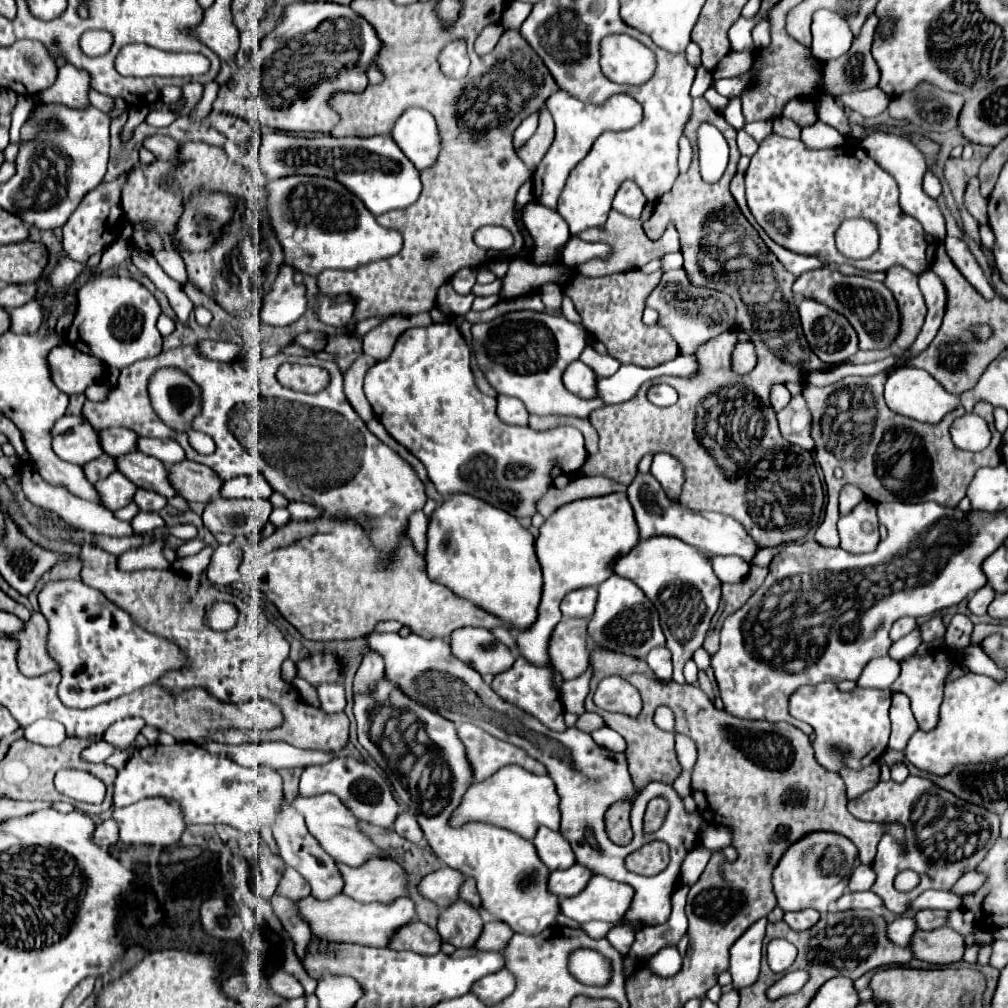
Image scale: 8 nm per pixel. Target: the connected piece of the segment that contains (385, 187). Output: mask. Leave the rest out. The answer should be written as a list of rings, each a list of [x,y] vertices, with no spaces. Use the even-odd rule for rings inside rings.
[[[269,132],[269,180],[293,174],[325,176],[329,180],[345,184],[345,188],[349,188],[349,192],[355,192],[355,196],[375,216],[407,208],[421,194],[419,170],[399,150],[391,136],[335,138],[331,134],[323,134],[317,138],[305,138],[285,132]]]

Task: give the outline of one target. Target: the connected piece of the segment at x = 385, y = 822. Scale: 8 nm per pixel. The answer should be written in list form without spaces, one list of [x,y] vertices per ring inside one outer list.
[[[335,756],[331,762],[323,766],[307,766],[301,774],[301,784],[299,792],[302,796],[314,796],[331,792],[339,796],[339,800],[357,816],[361,822],[369,822],[373,826],[389,828],[393,826],[395,818],[399,816],[399,804],[395,802],[391,788],[387,784],[387,778],[377,772],[373,766],[367,762],[359,762],[355,758],[345,758],[345,756]]]

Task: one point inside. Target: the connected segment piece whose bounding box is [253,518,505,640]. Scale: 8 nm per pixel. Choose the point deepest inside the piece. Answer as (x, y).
(327, 582)

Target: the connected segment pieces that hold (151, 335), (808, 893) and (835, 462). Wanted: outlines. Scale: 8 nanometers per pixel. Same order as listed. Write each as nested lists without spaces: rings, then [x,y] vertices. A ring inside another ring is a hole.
[[[97,276],[89,280],[77,294],[79,308],[75,314],[75,330],[89,352],[107,366],[123,370],[125,366],[153,358],[161,352],[161,334],[155,322],[161,314],[159,302],[153,294],[133,278],[125,276]]]
[[[811,832],[805,834],[801,840],[791,844],[781,860],[777,862],[777,868],[773,870],[773,892],[777,896],[777,906],[783,912],[799,912],[801,908],[813,908],[821,914],[829,910],[829,904],[833,904],[837,898],[843,896],[847,890],[847,876],[857,866],[857,848],[851,840],[847,840],[841,834],[835,832]],[[827,846],[835,846],[843,854],[843,866],[837,874],[823,874],[821,872],[821,858],[827,850]]]
[[[879,374],[879,382],[873,378],[851,376],[841,382],[835,382],[827,388],[807,386],[803,394],[809,412],[813,416],[811,436],[815,442],[815,452],[819,452],[819,466],[825,474],[827,484],[827,506],[825,520],[815,532],[815,540],[821,546],[839,546],[837,538],[837,498],[845,484],[859,486],[863,494],[875,504],[881,502],[937,502],[941,506],[957,506],[965,496],[967,486],[977,468],[1001,464],[997,446],[1001,442],[1001,432],[993,426],[993,406],[985,402],[975,404],[975,414],[987,420],[991,426],[993,438],[991,446],[983,452],[963,452],[955,448],[949,438],[951,422],[963,414],[963,408],[955,408],[941,420],[941,424],[921,424],[891,412],[883,400],[885,374]],[[859,412],[859,418],[855,414]],[[835,468],[845,468],[843,480],[833,478]]]

